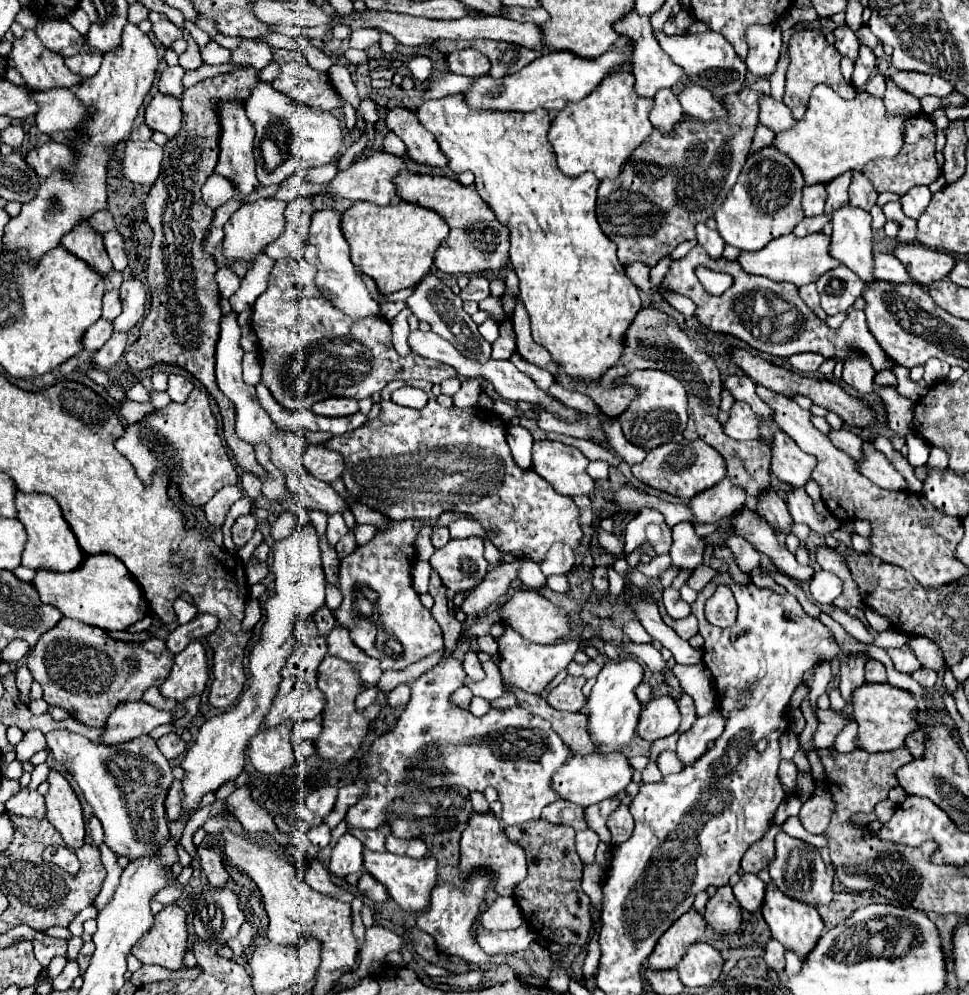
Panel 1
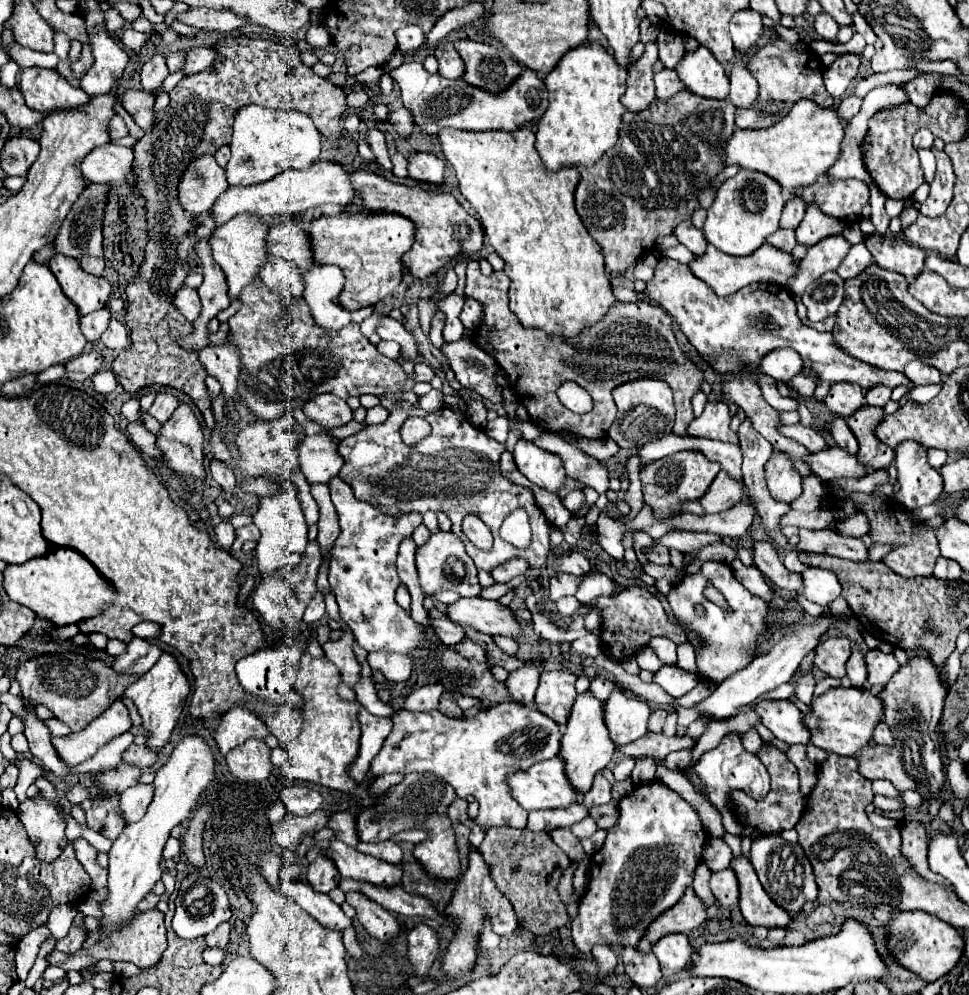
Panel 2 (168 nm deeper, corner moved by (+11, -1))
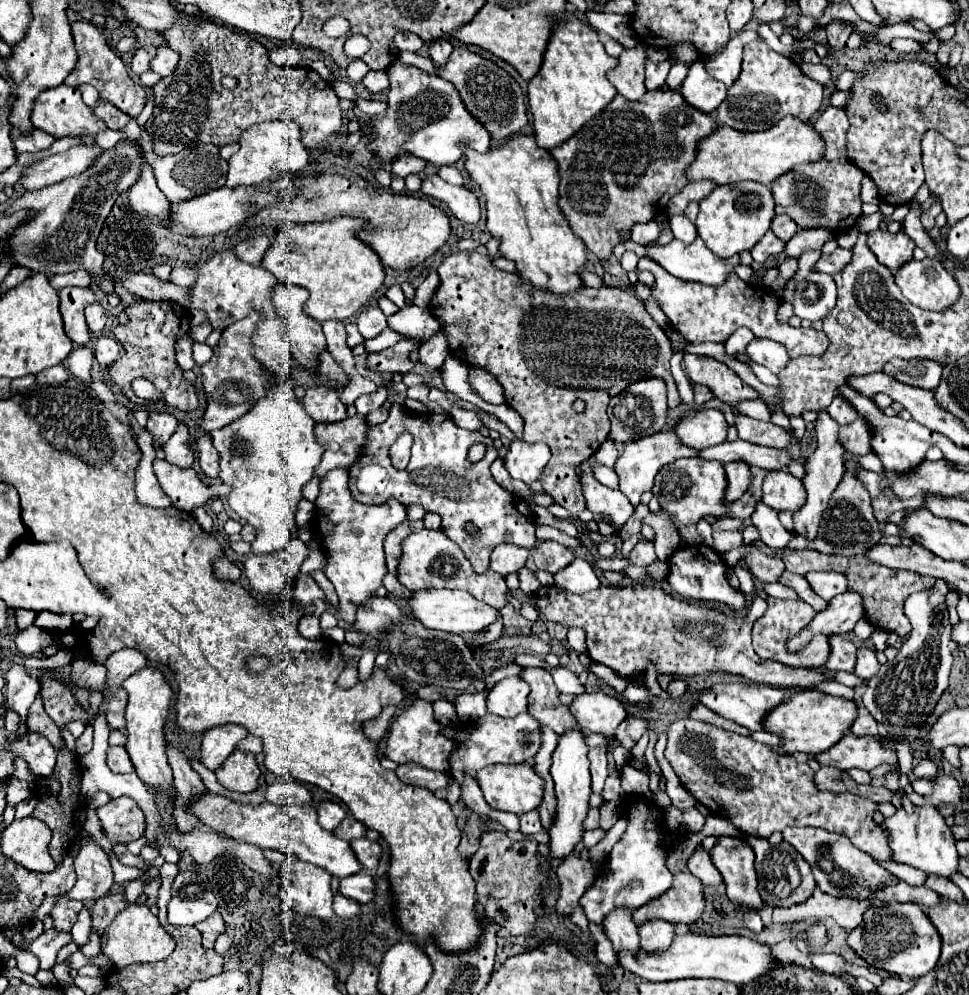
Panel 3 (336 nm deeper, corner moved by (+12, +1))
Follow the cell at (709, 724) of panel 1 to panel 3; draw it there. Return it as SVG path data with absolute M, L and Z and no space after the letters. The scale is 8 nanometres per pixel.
M844 592L836 598L832 598L832 602L828 602L828 606L824 610L816 612L816 616L812 618L812 622L808 626L804 626L800 632L796 632L788 638L788 650L800 652L804 646L808 646L808 642L816 634L826 634L826 636L846 634L856 626L856 622L860 618L864 618L860 596L856 596L852 592Z

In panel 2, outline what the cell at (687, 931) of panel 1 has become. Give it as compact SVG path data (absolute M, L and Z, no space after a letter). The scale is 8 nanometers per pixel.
M689 886L689 892L685 892L685 896L673 908L669 908L669 912L661 912L661 916L657 916L657 920L653 920L653 924L649 926L649 932L645 932L645 936L641 938L641 944L637 944L637 948L641 952L649 954L651 946L661 936L673 934L673 932L689 934L693 928L703 924L705 918L707 918L705 904L697 898L693 888Z

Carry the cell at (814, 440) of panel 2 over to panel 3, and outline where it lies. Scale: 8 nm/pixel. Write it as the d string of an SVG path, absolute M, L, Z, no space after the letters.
M740 416L736 420L738 436L746 442L760 444L760 446L772 446L772 448L788 448L792 440L798 440L794 436L794 430L786 430L782 426L776 426L772 422L754 420L748 416Z

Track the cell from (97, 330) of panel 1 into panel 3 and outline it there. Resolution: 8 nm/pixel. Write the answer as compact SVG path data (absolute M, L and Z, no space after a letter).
M94 302L94 304L90 304L86 308L86 324L88 324L88 330L92 334L100 334L104 330L104 326L106 326L106 312L104 312L104 308L98 302Z

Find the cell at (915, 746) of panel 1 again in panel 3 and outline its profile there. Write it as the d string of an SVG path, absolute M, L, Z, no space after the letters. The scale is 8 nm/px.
M860 706L860 710L858 710L858 718L856 718L856 722L852 724L852 730L850 730L852 734L856 734L856 736L878 736L880 732L878 732L878 722L872 718L872 714L866 710L866 708L862 708Z

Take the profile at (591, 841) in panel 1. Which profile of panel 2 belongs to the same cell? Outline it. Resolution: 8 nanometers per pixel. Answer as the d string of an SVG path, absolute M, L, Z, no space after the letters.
M587 816L585 820L581 820L581 822L577 822L577 824L573 824L573 834L577 836L577 838L589 838L589 836L593 836L595 834L595 830L597 830L597 826L595 826L595 822L591 820L591 816Z

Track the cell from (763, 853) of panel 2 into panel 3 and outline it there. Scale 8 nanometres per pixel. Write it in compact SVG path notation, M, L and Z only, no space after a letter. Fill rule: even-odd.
M748 836L748 844L752 846L754 854L756 854L756 872L758 872L758 890L760 890L760 896L764 900L764 904L768 906L782 906L782 908L790 908L792 904L800 904L800 902L806 902L814 888L816 888L816 882L814 882L814 876L812 876L812 870L810 870L810 864L788 844L788 842L780 842L776 846L772 846L768 840L764 838L752 838ZM790 866L794 866L798 872L800 872L800 884L794 888L790 886L790 876L788 876L788 870Z

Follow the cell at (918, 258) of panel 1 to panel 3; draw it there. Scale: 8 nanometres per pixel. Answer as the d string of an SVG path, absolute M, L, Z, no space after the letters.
M876 230L868 234L868 246L876 254L878 262L888 266L892 272L900 270L906 262L912 260L912 252L916 248L914 240L910 240L904 232L888 232L888 230Z

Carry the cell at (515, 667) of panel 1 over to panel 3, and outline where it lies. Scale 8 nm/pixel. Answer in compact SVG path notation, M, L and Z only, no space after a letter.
M504 678L488 694L488 712L496 716L514 718L528 710L530 686L522 678Z

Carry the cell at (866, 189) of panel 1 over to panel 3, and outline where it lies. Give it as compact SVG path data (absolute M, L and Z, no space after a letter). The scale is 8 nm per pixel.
M828 106L814 126L824 134L826 154L818 166L800 166L800 170L792 170L792 174L784 174L772 182L776 214L788 214L798 228L826 226L832 232L842 232L854 226L862 216L862 202L858 196L862 172L846 158L846 132L850 128L848 114L844 108Z

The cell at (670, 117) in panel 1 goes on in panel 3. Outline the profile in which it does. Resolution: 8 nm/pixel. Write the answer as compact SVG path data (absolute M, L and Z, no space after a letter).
M638 42L634 48L624 50L618 58L618 68L608 72L608 80L614 84L618 94L626 100L636 102L646 94L644 72L646 72L646 44Z

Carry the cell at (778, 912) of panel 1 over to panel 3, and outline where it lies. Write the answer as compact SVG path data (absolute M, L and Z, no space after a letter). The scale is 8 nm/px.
M718 838L718 844L710 850L710 858L712 858L714 866L720 870L724 884L726 884L726 894L734 904L748 908L748 910L750 908L760 910L764 906L764 902L758 894L758 876L754 870L754 852L746 844L746 840L742 840L742 838Z

